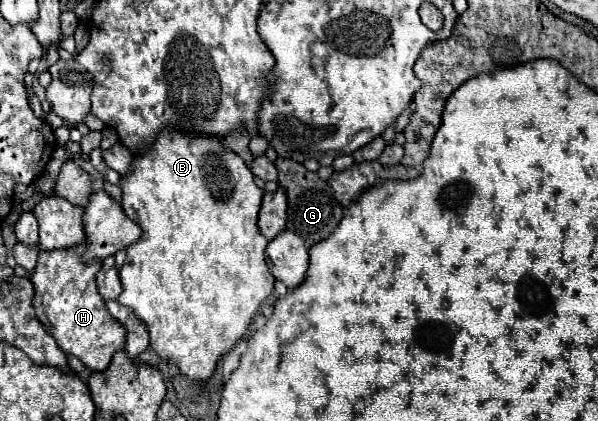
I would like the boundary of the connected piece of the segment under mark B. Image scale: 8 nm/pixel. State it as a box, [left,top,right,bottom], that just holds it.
[119,131,273,381]

